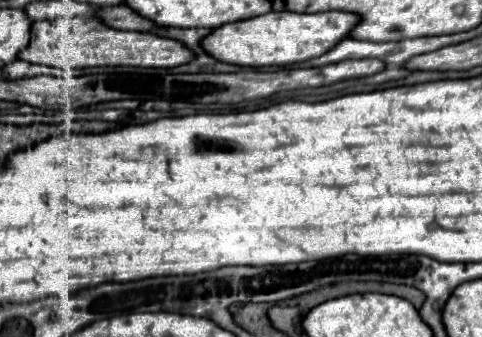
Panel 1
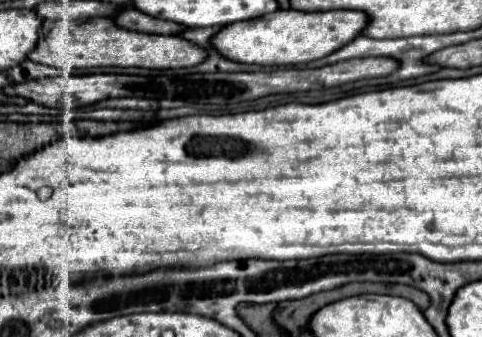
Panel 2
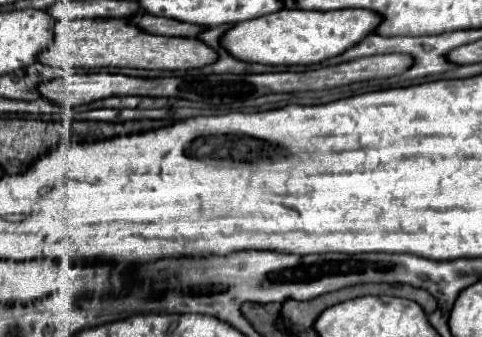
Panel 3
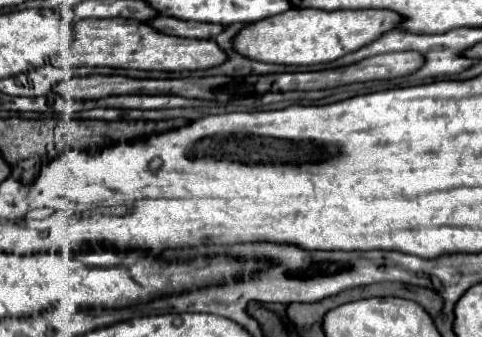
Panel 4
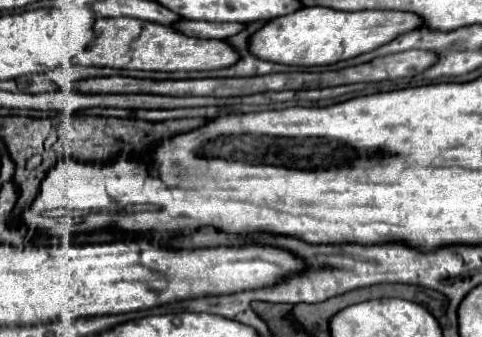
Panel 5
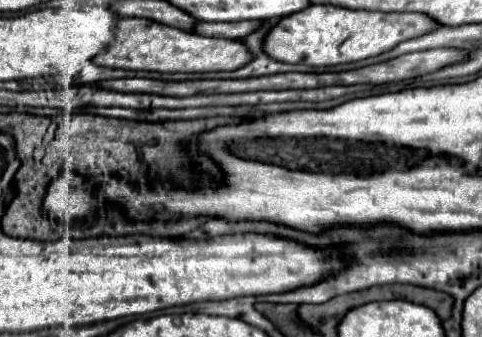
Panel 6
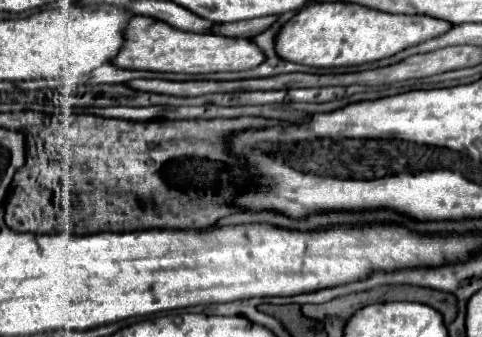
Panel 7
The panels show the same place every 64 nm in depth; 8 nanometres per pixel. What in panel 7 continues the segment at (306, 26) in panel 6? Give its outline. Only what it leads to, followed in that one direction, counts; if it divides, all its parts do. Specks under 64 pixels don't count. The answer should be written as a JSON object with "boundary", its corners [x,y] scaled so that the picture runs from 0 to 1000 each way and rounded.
{"boundary":[[[672,6],[643,12],[610,42],[573,101],[568,148],[585,178],[635,190],[651,202],[697,202],[697,196],[743,196],[780,184],[813,166],[846,136],[871,131],[888,113],[929,95],[938,71],[896,47],[846,47],[846,42],[801,42],[747,12]]]}

